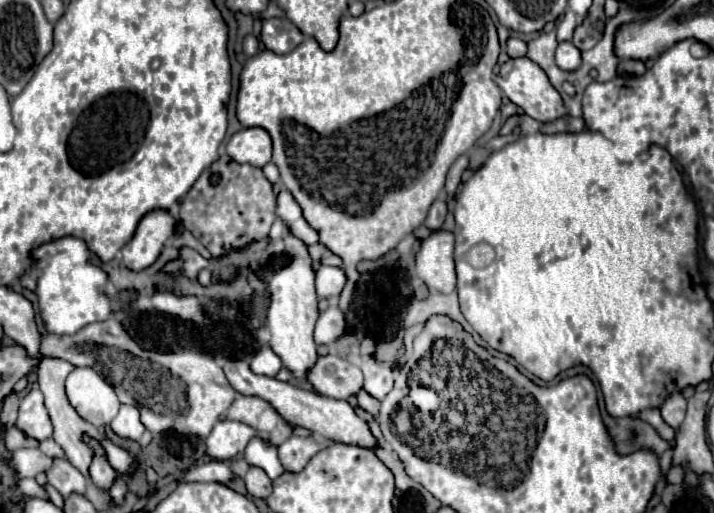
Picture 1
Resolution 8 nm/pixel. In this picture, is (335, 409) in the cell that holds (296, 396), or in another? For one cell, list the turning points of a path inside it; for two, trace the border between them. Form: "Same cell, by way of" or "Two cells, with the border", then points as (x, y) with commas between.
Same cell, by way of (316, 404)

